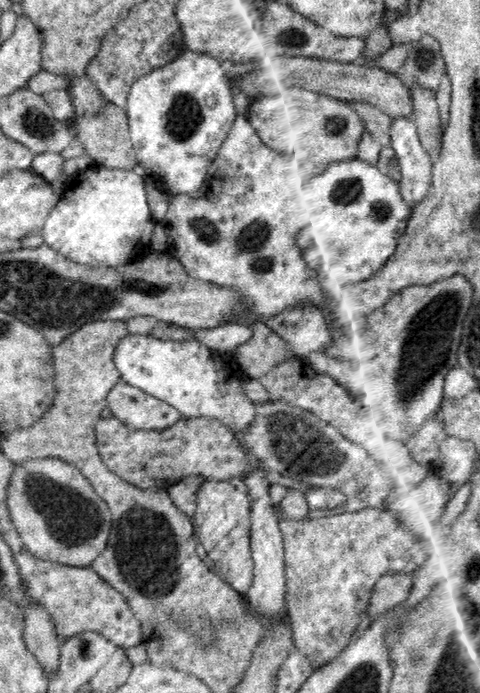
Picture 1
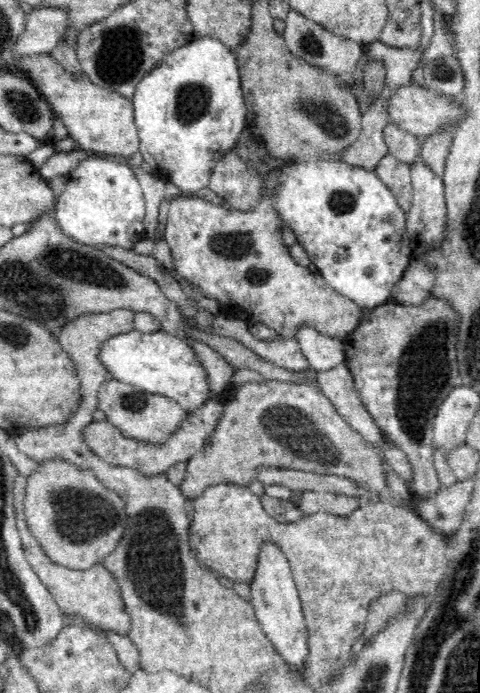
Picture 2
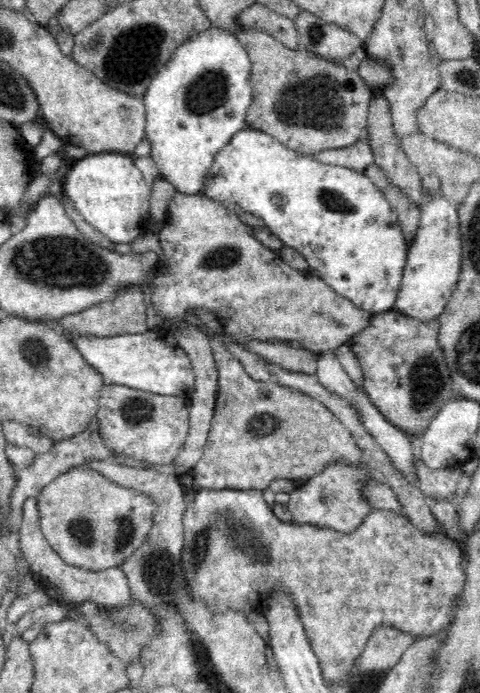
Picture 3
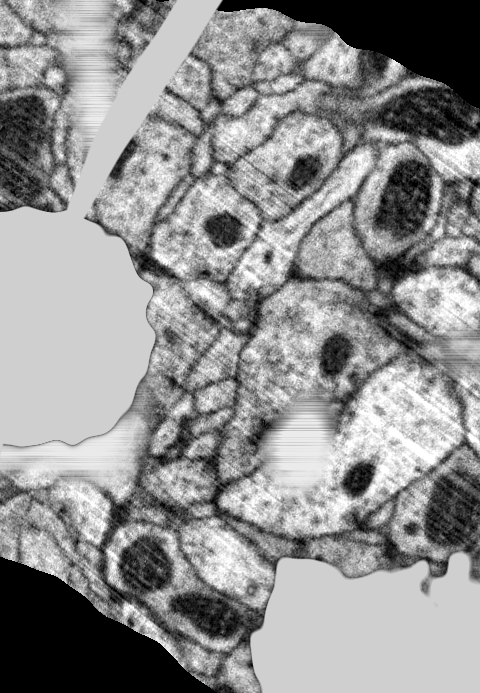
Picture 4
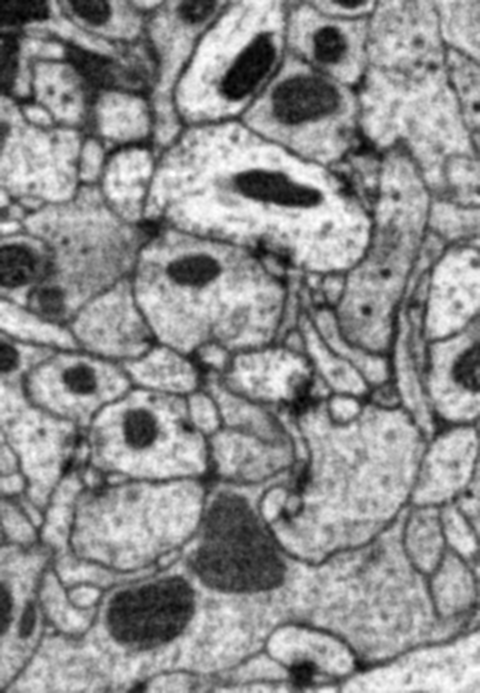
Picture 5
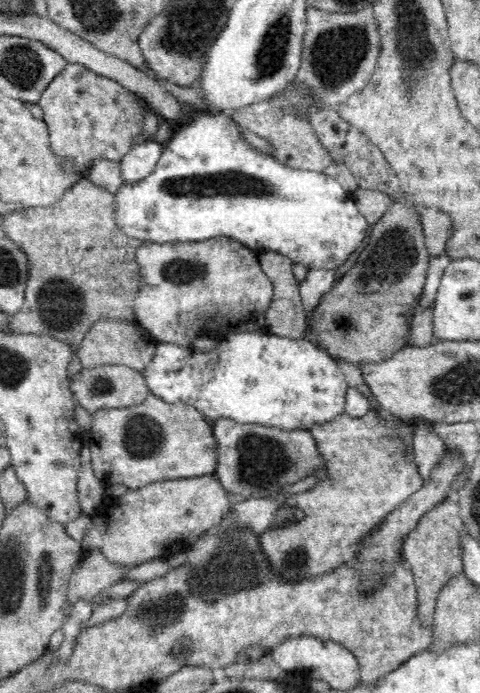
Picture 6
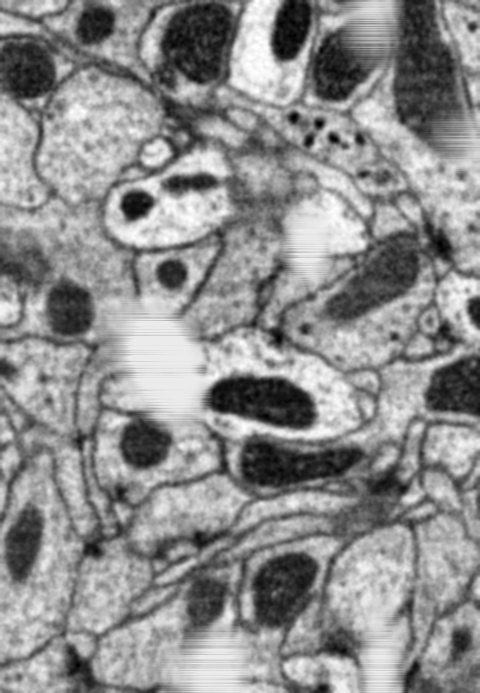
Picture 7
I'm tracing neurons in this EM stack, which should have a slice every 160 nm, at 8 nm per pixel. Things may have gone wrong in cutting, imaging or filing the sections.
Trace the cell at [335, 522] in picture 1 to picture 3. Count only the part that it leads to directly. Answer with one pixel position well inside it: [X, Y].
[236, 551]

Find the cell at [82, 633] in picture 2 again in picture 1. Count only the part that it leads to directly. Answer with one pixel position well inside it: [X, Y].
[90, 670]

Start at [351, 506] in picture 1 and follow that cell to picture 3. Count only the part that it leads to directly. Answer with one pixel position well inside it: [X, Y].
[262, 432]

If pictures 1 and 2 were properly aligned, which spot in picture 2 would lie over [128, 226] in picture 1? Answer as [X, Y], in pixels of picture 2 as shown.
[126, 220]

